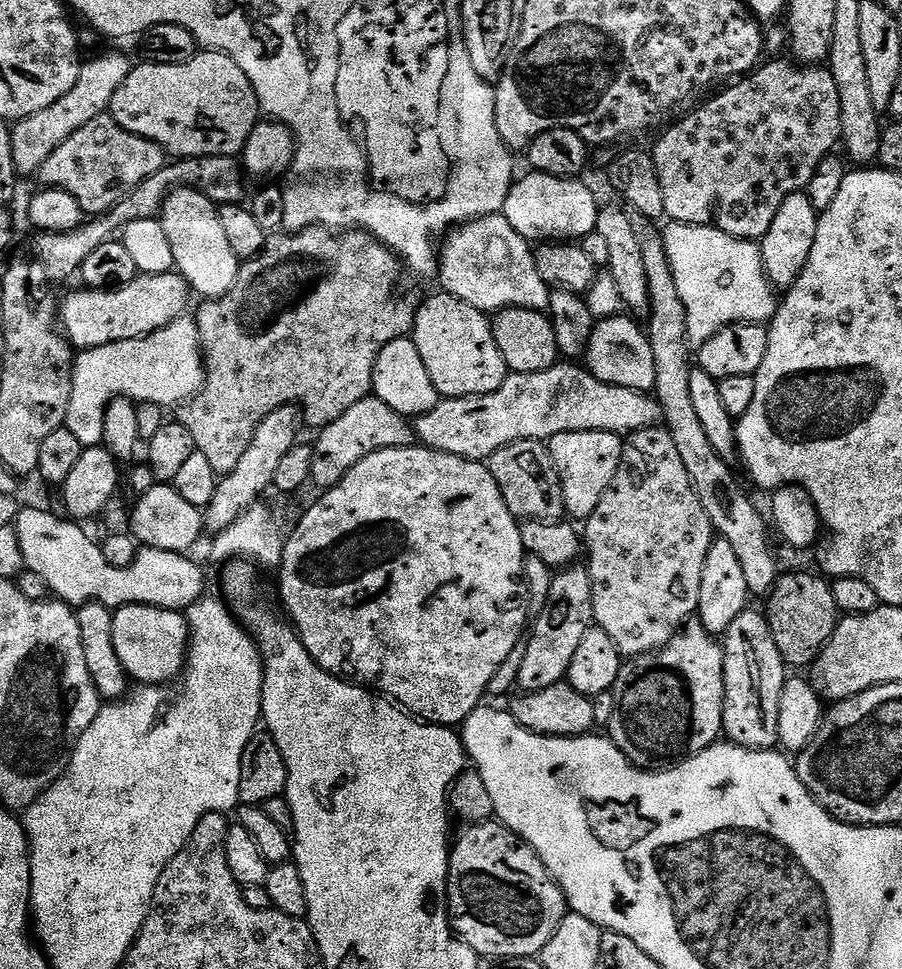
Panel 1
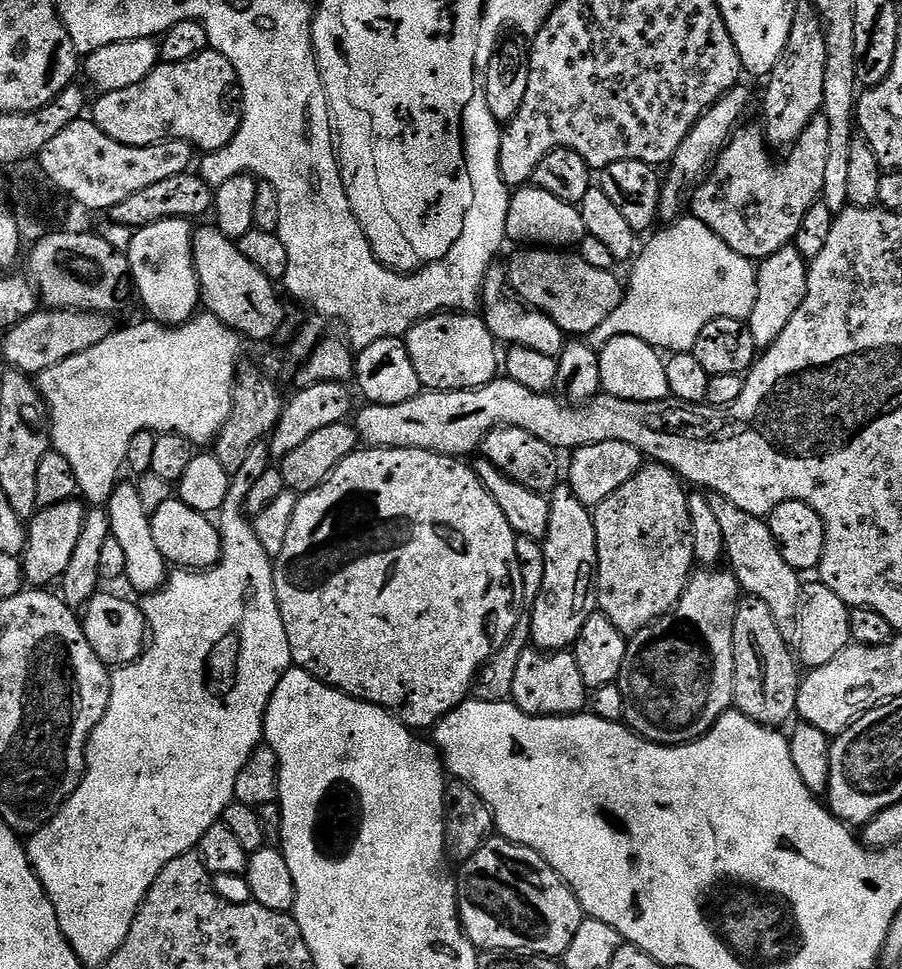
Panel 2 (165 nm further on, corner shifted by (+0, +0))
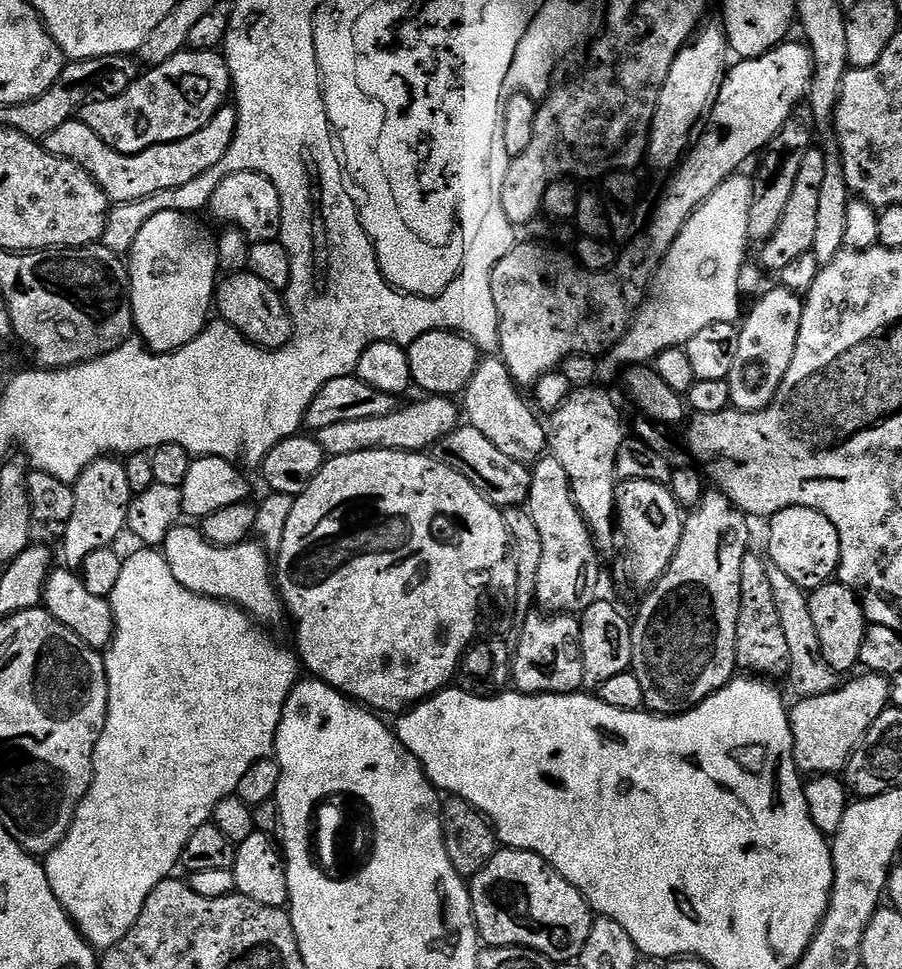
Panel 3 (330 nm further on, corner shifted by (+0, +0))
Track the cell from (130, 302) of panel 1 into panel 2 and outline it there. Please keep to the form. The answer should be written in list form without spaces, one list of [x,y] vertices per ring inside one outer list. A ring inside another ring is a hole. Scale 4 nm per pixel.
[[[38,310],[3,333],[4,360],[9,369],[32,378],[39,377],[41,372],[50,370],[58,362],[66,362],[66,358],[74,358],[74,354],[82,354],[90,350],[90,346],[98,346],[98,342],[114,331],[112,320],[111,315],[102,312]]]

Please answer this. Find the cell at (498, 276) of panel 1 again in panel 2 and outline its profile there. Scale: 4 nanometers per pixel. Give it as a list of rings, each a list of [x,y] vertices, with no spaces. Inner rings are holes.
[[[493,266],[488,270],[482,289],[482,315],[490,334],[504,346],[517,346],[538,350],[538,354],[559,357],[566,343],[566,333],[557,326],[545,312],[537,312],[529,308],[523,300],[510,291],[505,269]]]

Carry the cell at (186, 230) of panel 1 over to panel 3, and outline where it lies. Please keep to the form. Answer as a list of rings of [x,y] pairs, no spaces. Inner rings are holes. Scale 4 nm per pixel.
[[[250,271],[234,272],[219,281],[214,308],[219,319],[258,348],[275,350],[292,339],[292,319],[288,316],[285,297],[277,289],[266,286],[262,278]]]

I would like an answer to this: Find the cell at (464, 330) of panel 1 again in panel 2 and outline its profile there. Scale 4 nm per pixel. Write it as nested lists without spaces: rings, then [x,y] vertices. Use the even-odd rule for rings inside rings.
[[[464,310],[435,312],[432,316],[424,317],[406,333],[403,342],[408,348],[410,362],[414,362],[414,371],[417,372],[421,385],[433,392],[469,392],[472,388],[486,386],[491,380],[497,379],[502,364],[501,353],[496,353],[498,341],[490,334],[483,315],[469,314]]]

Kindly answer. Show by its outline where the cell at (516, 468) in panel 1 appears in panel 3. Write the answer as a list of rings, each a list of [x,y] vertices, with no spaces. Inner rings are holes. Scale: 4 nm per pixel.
[[[481,359],[462,393],[462,416],[468,419],[465,420],[467,427],[478,430],[478,434],[482,434],[501,454],[506,454],[506,458],[514,458],[514,462],[528,466],[545,455],[548,437],[542,420],[540,424],[541,417],[529,407],[526,400],[524,405],[523,398],[515,396],[512,388],[514,381],[503,360]]]

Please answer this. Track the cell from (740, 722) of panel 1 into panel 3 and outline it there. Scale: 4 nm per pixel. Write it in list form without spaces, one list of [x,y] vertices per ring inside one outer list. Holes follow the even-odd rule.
[[[745,555],[742,562],[740,610],[743,615],[736,635],[736,663],[741,669],[749,668],[752,671],[749,673],[760,678],[783,677],[788,670],[790,646],[786,646],[786,633],[782,631],[782,622],[778,618],[778,606],[774,602],[774,590],[768,577],[769,565],[752,555]]]

